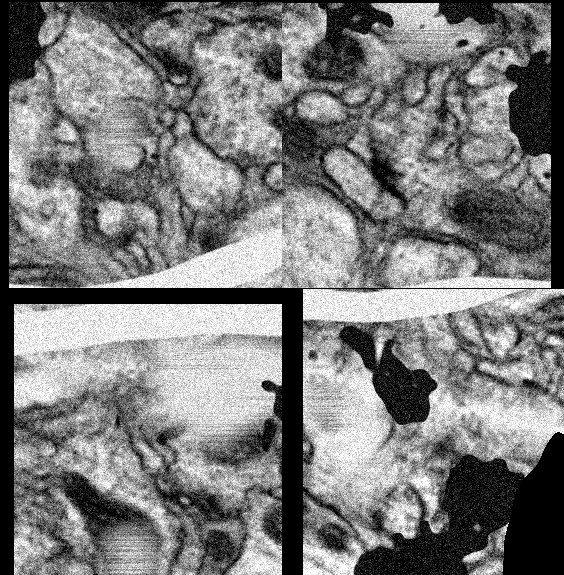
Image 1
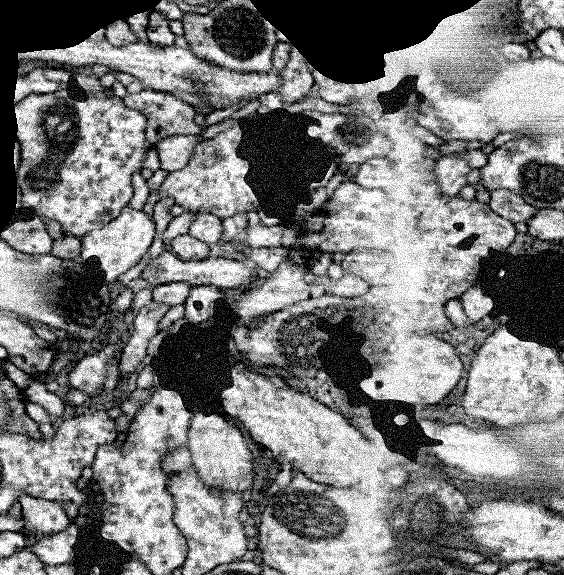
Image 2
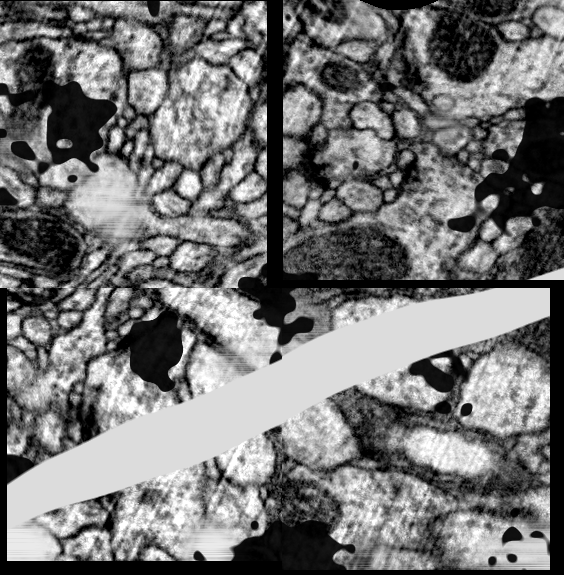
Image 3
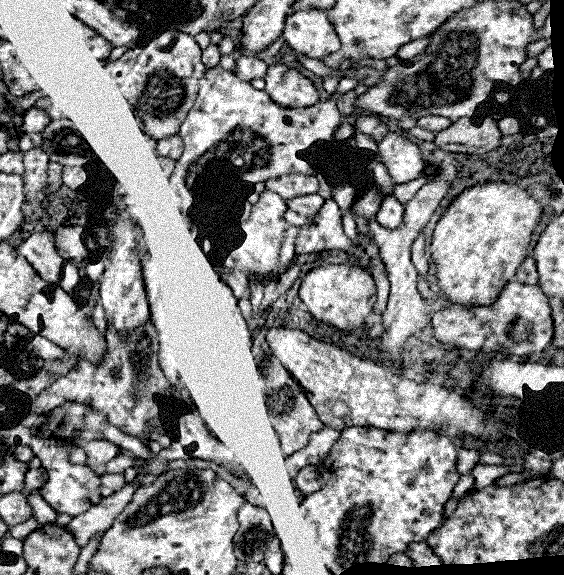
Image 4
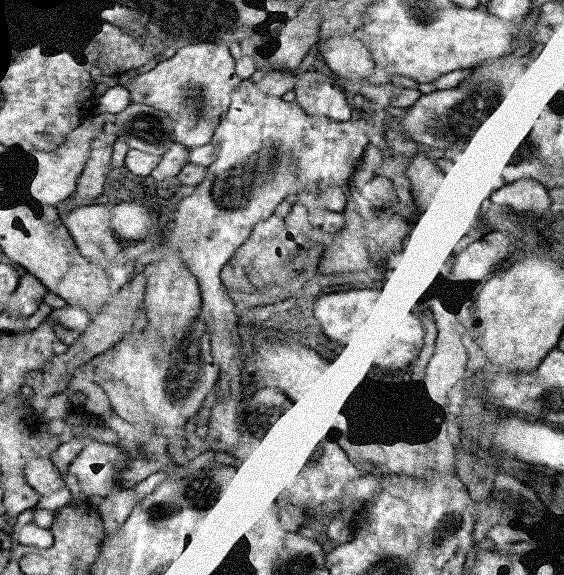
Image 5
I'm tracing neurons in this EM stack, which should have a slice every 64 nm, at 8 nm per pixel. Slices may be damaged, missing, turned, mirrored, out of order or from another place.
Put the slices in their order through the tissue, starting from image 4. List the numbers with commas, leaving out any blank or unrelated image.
4, 5, 1, 2, 3

